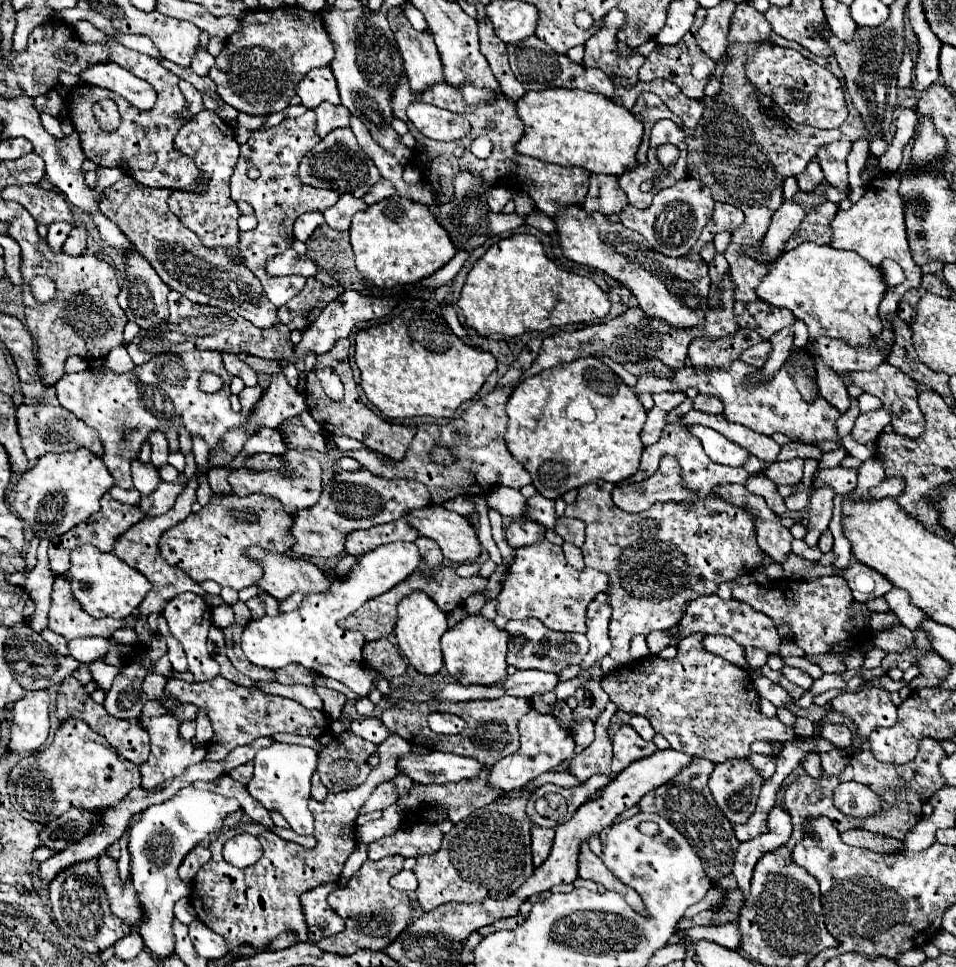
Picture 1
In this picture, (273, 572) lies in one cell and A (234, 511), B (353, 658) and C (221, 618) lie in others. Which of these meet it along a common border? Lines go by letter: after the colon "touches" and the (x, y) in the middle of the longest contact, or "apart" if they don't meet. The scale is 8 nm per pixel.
A: touches (255, 561)
B: touches (320, 591)
C: apart

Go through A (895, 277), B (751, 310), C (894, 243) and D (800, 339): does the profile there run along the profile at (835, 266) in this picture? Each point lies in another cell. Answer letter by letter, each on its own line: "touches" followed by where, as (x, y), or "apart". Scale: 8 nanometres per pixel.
A: touches (881, 278)
B: touches (778, 307)
C: touches (856, 253)
D: touches (807, 328)

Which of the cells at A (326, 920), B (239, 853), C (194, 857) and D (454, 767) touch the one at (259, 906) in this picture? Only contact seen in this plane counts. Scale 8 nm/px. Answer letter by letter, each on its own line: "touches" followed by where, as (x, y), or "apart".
A: touches (302, 908)
B: touches (248, 835)
C: touches (202, 864)
D: touches (399, 759)

